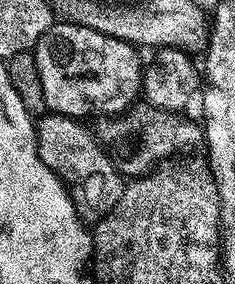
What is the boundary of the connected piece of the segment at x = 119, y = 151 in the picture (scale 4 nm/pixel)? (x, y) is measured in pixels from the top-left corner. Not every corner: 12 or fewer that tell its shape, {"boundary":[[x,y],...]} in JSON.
{"boundary":[[140,99],[93,131],[124,177],[166,151],[202,145],[204,127]]}

